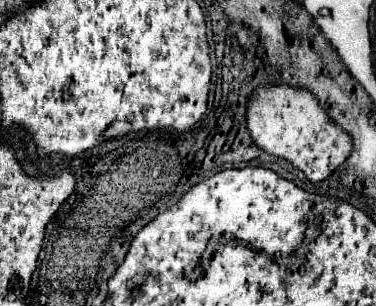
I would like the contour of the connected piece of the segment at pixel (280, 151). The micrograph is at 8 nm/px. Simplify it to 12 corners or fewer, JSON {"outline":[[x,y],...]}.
{"outline":[[257,88],[253,142],[311,182],[351,152],[351,136],[309,90]]}

